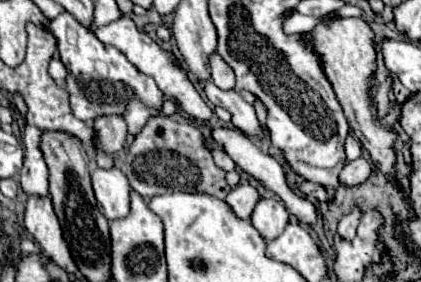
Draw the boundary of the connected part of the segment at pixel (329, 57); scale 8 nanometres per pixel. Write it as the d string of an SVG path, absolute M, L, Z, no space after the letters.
M324 17L310 31L310 37L304 35L302 41L304 45L310 45L310 49L320 57L322 71L330 81L338 103L344 109L344 115L352 127L354 137L360 139L364 149L368 149L372 163L382 173L390 173L396 159L396 153L392 147L392 143L396 141L396 133L392 131L392 125L400 117L400 105L396 103L394 109L382 119L376 119L372 115L368 93L372 87L372 75L376 69L376 49L374 49L374 33L370 25L364 19L354 19L354 17L334 17L334 19Z

